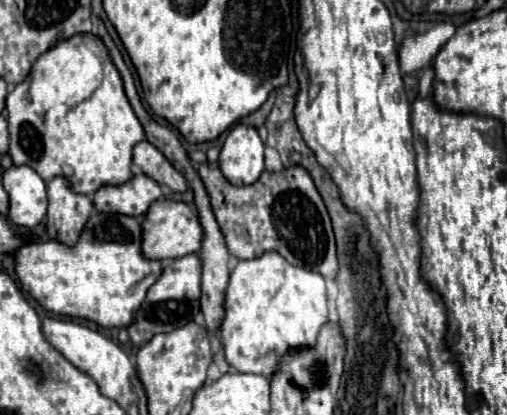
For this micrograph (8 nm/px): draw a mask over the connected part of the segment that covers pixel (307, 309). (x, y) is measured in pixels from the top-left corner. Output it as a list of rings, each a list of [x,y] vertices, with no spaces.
[[[266,251],[256,259],[238,261],[234,271],[230,273],[230,281],[224,293],[224,319],[218,325],[218,333],[228,365],[238,369],[240,373],[260,373],[264,377],[272,377],[280,357],[294,347],[314,345],[318,331],[326,321],[328,307],[324,277],[316,271],[308,271],[288,263],[276,251]]]

